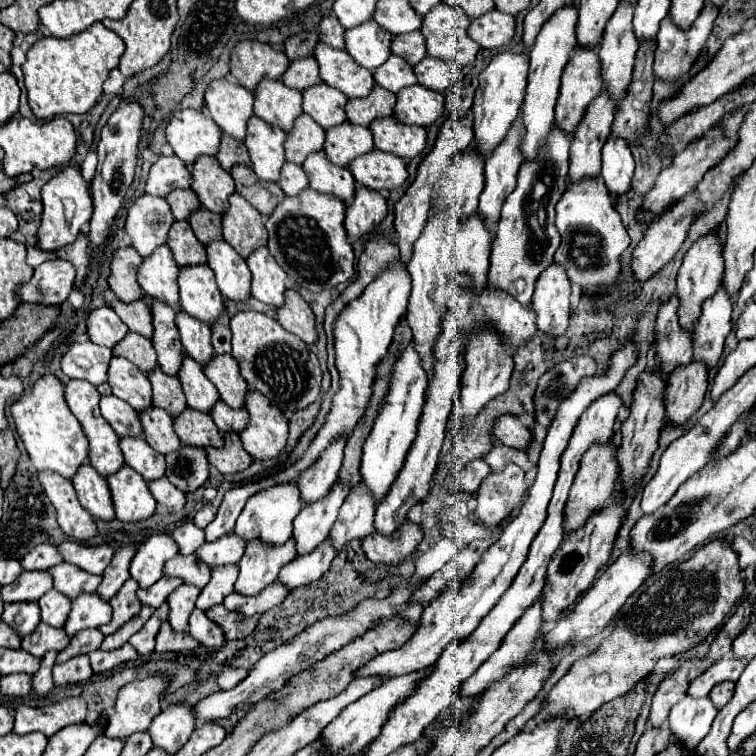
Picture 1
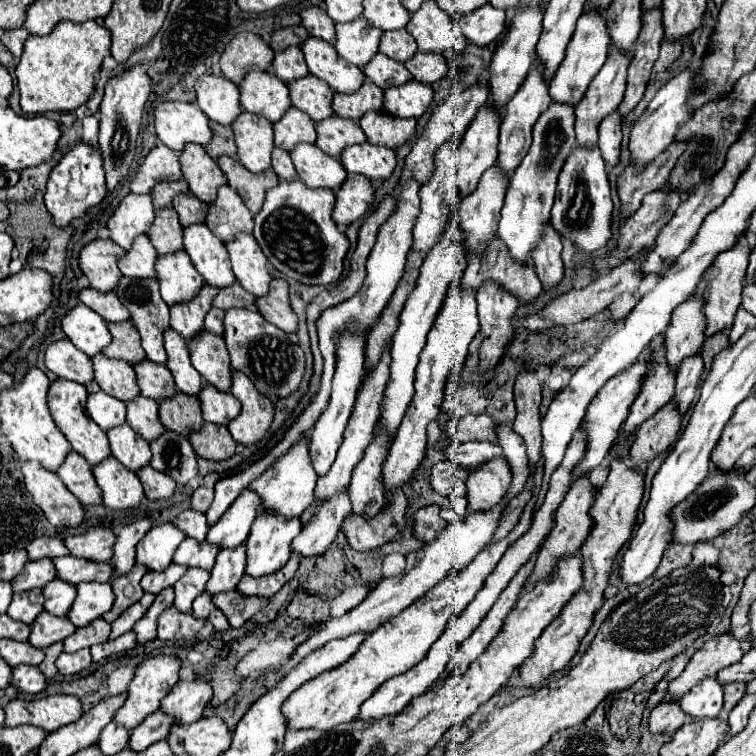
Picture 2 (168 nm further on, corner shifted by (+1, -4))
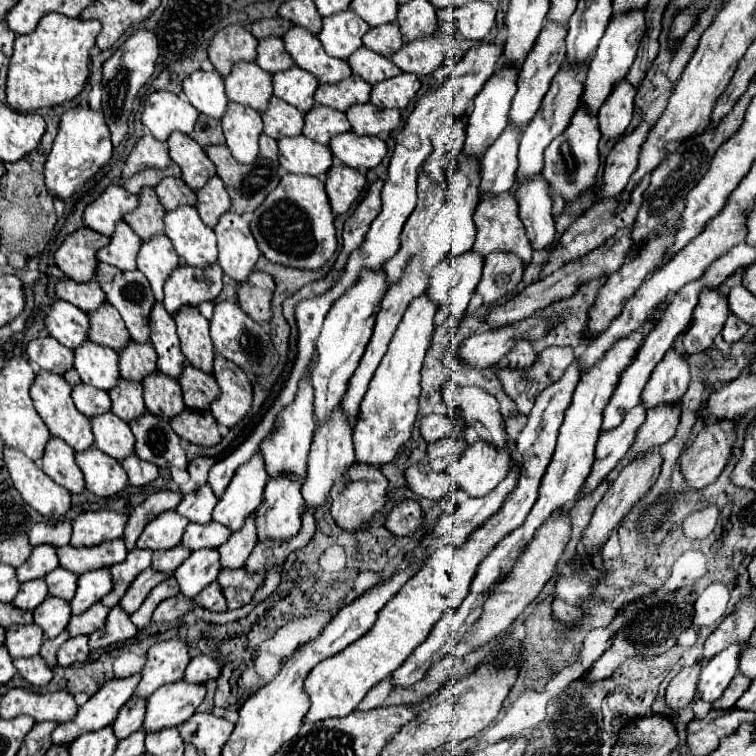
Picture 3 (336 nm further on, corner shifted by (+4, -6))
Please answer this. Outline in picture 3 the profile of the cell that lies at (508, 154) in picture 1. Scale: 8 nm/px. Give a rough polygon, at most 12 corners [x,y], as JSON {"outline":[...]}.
{"outline":[[545,22],[527,54],[509,124],[523,130],[557,74],[567,28]]}

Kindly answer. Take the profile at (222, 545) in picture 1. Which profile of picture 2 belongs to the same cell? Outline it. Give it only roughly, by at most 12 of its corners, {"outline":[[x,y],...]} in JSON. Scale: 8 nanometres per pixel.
{"outline":[[246,488],[210,526],[218,548],[246,542],[260,498]]}

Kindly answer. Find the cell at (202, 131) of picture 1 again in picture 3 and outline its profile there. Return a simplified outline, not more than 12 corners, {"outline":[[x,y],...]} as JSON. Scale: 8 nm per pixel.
{"outline":[[169,90],[145,98],[141,122],[165,142],[199,112]]}

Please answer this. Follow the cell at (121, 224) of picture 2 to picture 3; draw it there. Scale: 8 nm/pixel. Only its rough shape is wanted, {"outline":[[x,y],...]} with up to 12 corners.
{"outline":[[107,186],[83,212],[85,226],[111,236],[137,206],[123,186]]}

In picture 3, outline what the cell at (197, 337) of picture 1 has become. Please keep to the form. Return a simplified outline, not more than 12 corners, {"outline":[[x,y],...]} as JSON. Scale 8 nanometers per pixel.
{"outline":[[179,264],[165,282],[167,312],[215,300],[223,270]]}

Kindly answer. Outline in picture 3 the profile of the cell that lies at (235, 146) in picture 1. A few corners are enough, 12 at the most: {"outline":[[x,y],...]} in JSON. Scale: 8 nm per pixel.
{"outline":[[199,114],[191,138],[207,148],[225,144],[221,122]]}

